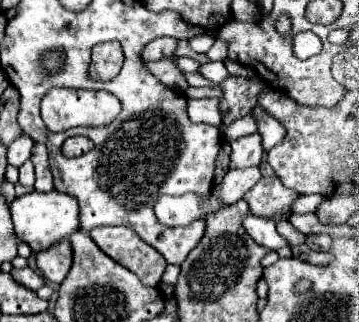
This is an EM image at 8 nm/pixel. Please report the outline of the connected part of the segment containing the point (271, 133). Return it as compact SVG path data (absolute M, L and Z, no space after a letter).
M256 108L254 114L258 116L258 132L262 136L264 150L268 152L272 146L276 146L276 144L280 144L280 140L284 140L284 126L276 118L266 116L260 108Z

